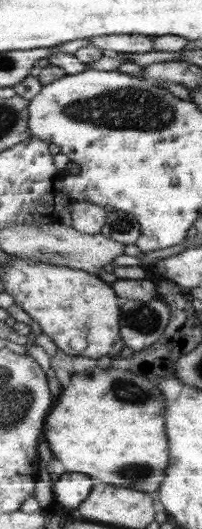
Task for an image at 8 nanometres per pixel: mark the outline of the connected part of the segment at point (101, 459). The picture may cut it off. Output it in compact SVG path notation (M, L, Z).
M95 365L91 370L74 373L54 405L45 423L45 437L59 461L65 463L67 471L85 473L109 485L133 487L145 493L159 492L167 477L171 456L165 417L166 399L156 381L123 367L102 369Z

